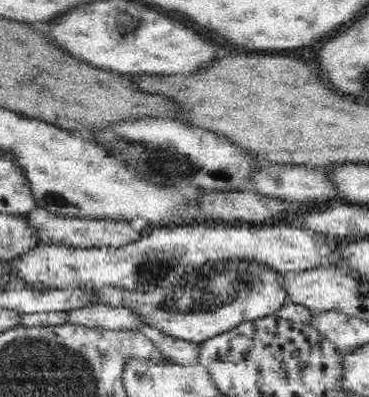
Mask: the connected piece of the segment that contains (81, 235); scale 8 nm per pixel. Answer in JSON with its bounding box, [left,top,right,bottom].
[24,208,144,247]

